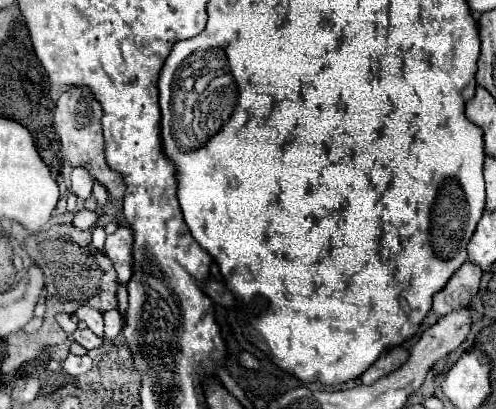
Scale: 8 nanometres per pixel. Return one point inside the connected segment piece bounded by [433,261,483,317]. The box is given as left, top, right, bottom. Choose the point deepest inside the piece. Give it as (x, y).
(463, 286)

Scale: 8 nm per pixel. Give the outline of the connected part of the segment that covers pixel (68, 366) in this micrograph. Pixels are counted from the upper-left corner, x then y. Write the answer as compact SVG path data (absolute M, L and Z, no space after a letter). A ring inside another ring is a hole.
M69 355L67 359L63 359L63 371L71 377L79 377L91 371L91 359L89 355L77 357L77 355Z

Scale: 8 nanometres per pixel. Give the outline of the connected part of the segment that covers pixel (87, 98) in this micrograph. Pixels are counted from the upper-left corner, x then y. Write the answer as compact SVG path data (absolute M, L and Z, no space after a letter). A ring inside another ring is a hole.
M67 89L55 107L55 115L53 115L53 123L57 129L57 135L61 139L61 155L63 159L71 165L71 167L83 167L89 169L89 173L95 177L95 181L99 181L113 199L121 199L125 193L123 181L117 173L113 173L103 157L103 131L101 131L101 105L93 99L93 95L83 89Z

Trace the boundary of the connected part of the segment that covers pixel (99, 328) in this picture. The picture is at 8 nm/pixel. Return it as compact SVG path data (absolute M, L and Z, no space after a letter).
M83 305L83 307L79 307L79 309L75 311L75 315L77 315L93 333L99 335L99 337L104 337L103 313L99 313L99 311Z

